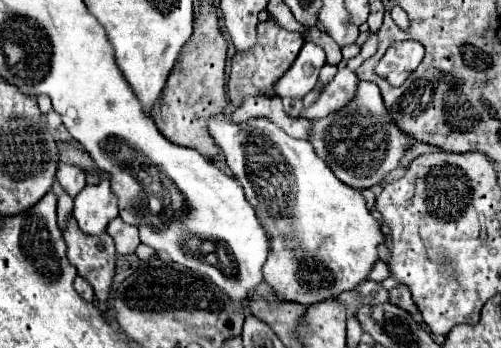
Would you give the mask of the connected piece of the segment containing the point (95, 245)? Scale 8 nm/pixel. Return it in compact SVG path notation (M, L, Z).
M74 217L68 219L68 229L64 231L64 241L68 245L68 259L76 267L78 275L84 277L96 295L98 309L108 311L108 295L116 269L114 241L106 233L98 237L84 235Z

